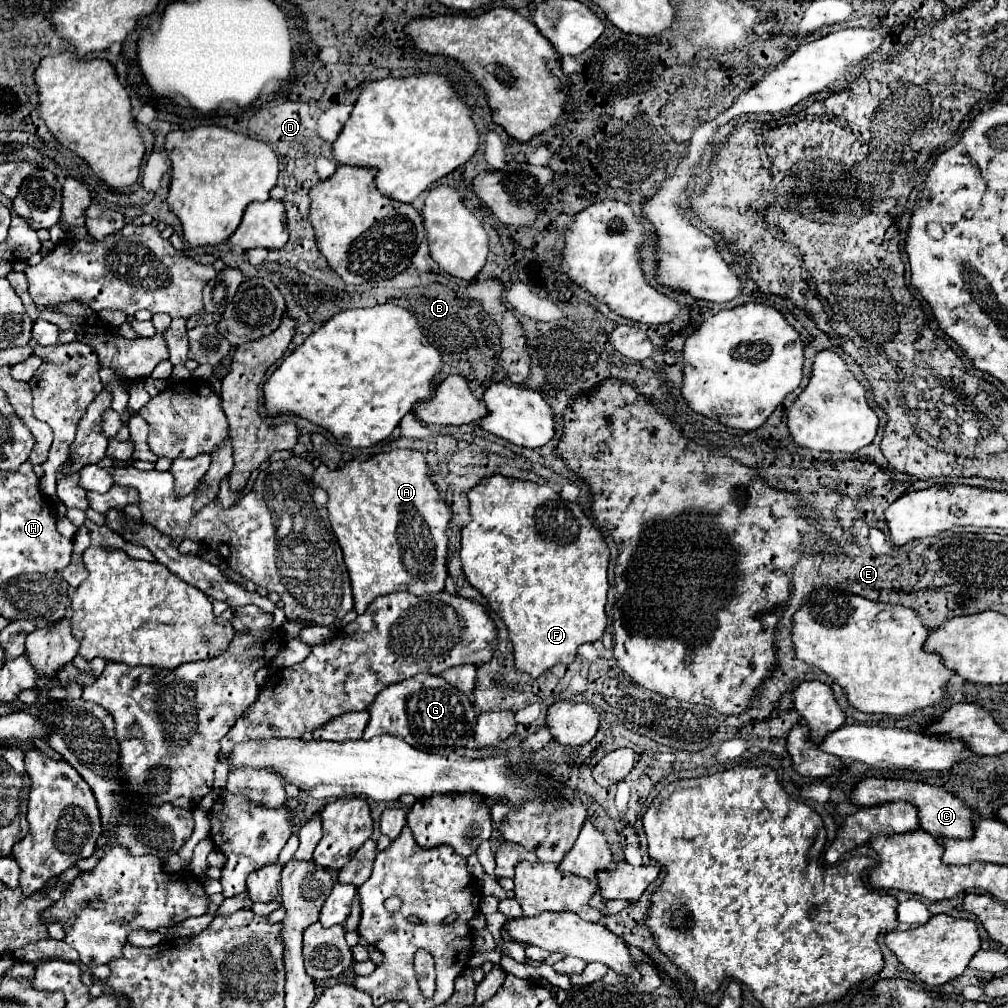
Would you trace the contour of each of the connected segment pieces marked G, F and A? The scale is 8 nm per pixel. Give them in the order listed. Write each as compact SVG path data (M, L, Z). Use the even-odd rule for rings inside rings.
M416 674L404 682L384 688L378 700L370 704L370 722L364 730L364 738L380 734L392 734L404 738L410 746L434 754L450 754L456 748L464 748L474 738L476 712L472 700L450 686L442 676Z
M500 474L480 480L470 492L470 524L462 528L460 560L468 582L488 598L490 608L506 622L514 646L516 668L538 678L556 664L576 658L580 644L596 642L606 628L606 592L610 552L600 530L588 520L578 502L566 502L550 486Z
M398 448L362 462L350 460L336 470L320 464L312 480L328 492L330 524L344 552L358 614L380 594L406 590L422 596L444 590L448 576L446 528L452 512L430 482L422 452Z

